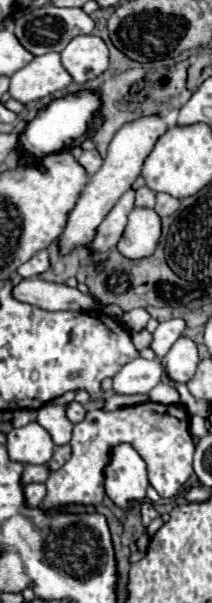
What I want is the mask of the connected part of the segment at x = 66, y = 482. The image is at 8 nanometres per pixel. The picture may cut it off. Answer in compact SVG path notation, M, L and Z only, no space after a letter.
M143 402L135 406L125 406L113 412L103 412L91 408L83 422L75 424L71 448L73 454L69 462L51 472L47 478L47 496L41 504L43 510L53 510L63 504L101 504L105 498L105 466L111 460L111 450L119 444L131 444L147 464L149 484L157 490L161 498L173 498L181 486L193 474L193 452L195 444L189 434L189 412L183 404L153 404Z

